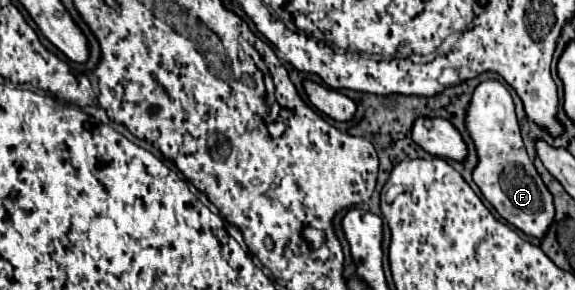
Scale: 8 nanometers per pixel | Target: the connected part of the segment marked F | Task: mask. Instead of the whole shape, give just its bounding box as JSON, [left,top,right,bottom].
[465,80,555,238]

